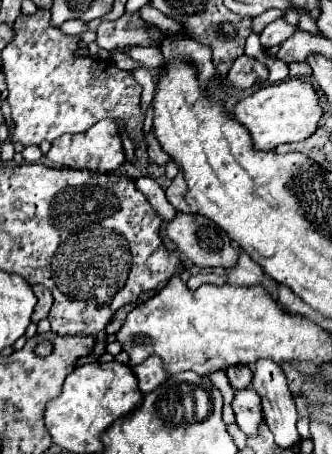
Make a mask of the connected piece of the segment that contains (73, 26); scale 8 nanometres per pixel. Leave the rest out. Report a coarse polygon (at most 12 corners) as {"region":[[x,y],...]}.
{"region":[[80,19],[64,22],[60,29],[69,36],[87,31],[87,23]]}

